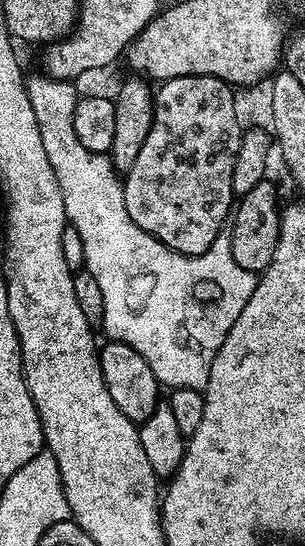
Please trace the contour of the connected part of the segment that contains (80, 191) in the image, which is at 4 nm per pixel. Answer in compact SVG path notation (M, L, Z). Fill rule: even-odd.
M38 76L26 78L29 103L33 103L33 115L37 115L37 127L41 131L41 143L45 143L45 155L49 155L49 163L53 163L53 175L57 175L57 183L61 187L61 199L65 203L65 215L70 228L81 235L83 264L93 279L97 279L101 295L105 298L102 332L107 332L106 336L112 341L133 347L133 351L137 351L137 355L149 363L160 386L168 390L206 390L209 367L213 367L213 359L217 351L221 351L221 343L225 343L229 327L233 327L233 323L237 323L237 315L245 311L245 303L249 303L249 295L253 295L255 290L256 274L245 271L245 267L233 259L230 232L219 233L217 239L213 239L209 251L196 257L186 257L183 253L174 253L165 243L141 231L141 227L129 219L129 211L125 211L123 183L110 156L81 147L77 131L73 131L73 111L80 98L80 94L75 93L76 86L55 77Z

